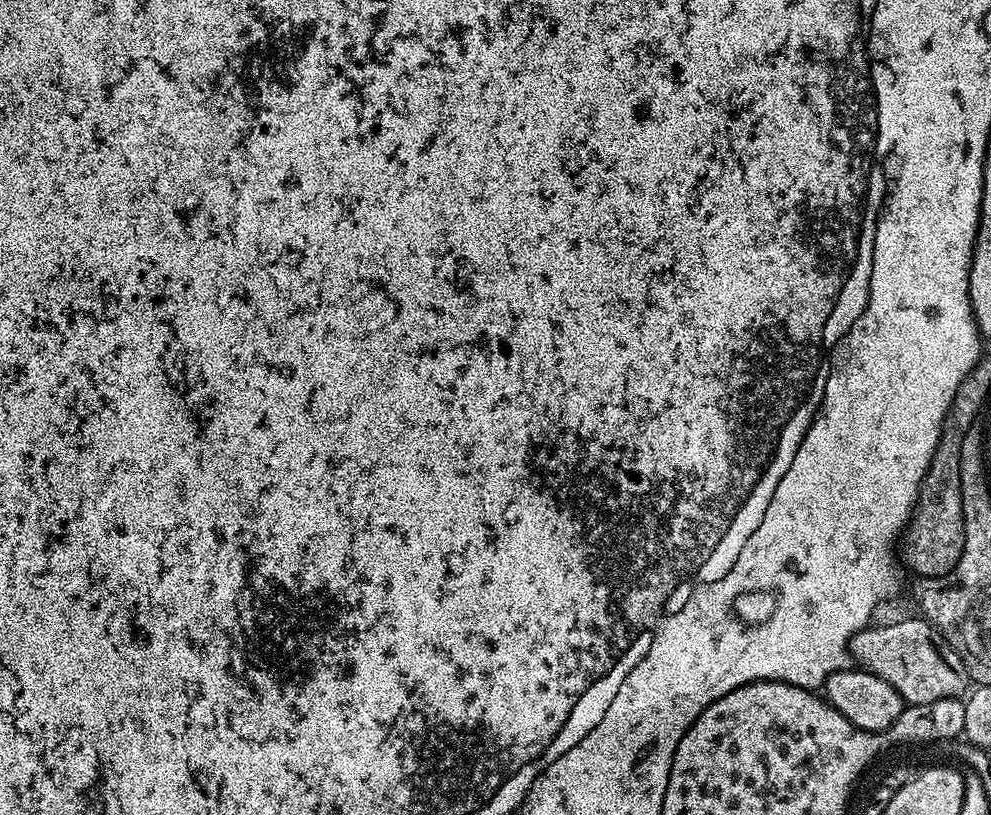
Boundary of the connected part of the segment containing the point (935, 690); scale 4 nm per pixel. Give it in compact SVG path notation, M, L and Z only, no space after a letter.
M900 620L897 624L876 627L863 628L852 638L851 655L863 671L878 674L878 678L886 678L886 682L890 682L890 686L898 690L905 705L959 697L969 687L970 680L964 671L962 658L950 646L947 638L927 620Z

